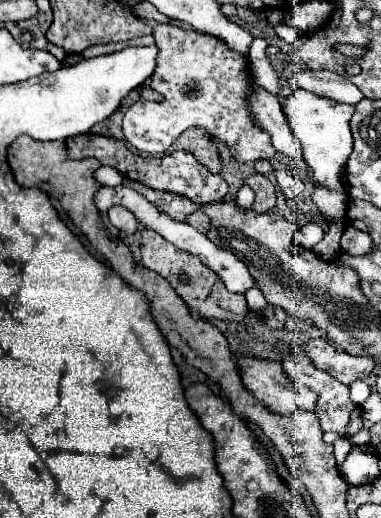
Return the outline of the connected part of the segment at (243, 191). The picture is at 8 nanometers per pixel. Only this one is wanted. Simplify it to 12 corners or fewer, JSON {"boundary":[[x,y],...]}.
{"boundary":[[248,186],[238,190],[236,204],[250,210],[254,192]]}

